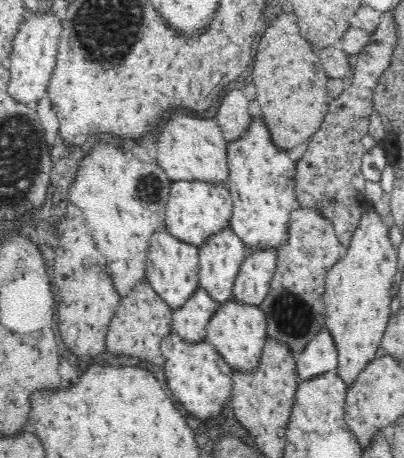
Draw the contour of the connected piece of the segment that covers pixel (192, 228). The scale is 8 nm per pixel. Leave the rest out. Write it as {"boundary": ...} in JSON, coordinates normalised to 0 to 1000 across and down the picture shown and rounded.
{"boundary":[[[446,393],[423,400],[408,448],[408,496],[446,524],[493,535],[545,498],[569,491],[577,443],[559,397],[520,393]]]}

